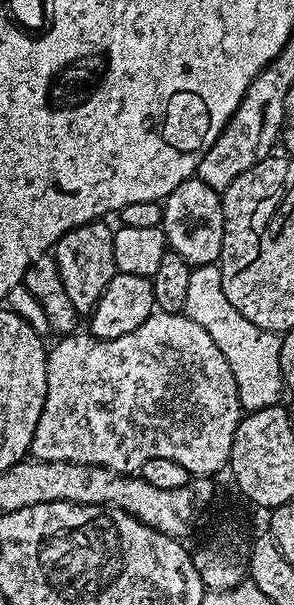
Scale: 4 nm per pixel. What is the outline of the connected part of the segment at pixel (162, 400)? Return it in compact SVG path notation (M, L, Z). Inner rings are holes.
M152 312L142 323L130 331L130 335L121 335L119 339L99 341L91 332L77 331L71 335L59 338L56 346L48 349L48 362L46 363L46 403L42 407L42 415L38 419L38 427L34 427L34 439L30 450L31 456L37 461L69 461L75 465L100 465L109 469L111 473L125 475L135 474L148 459L170 459L181 464L188 474L200 479L208 479L220 468L227 466L232 459L232 444L234 431L238 427L242 416L238 383L234 379L234 371L230 371L230 363L226 363L226 355L214 343L214 339L194 319L184 313Z

